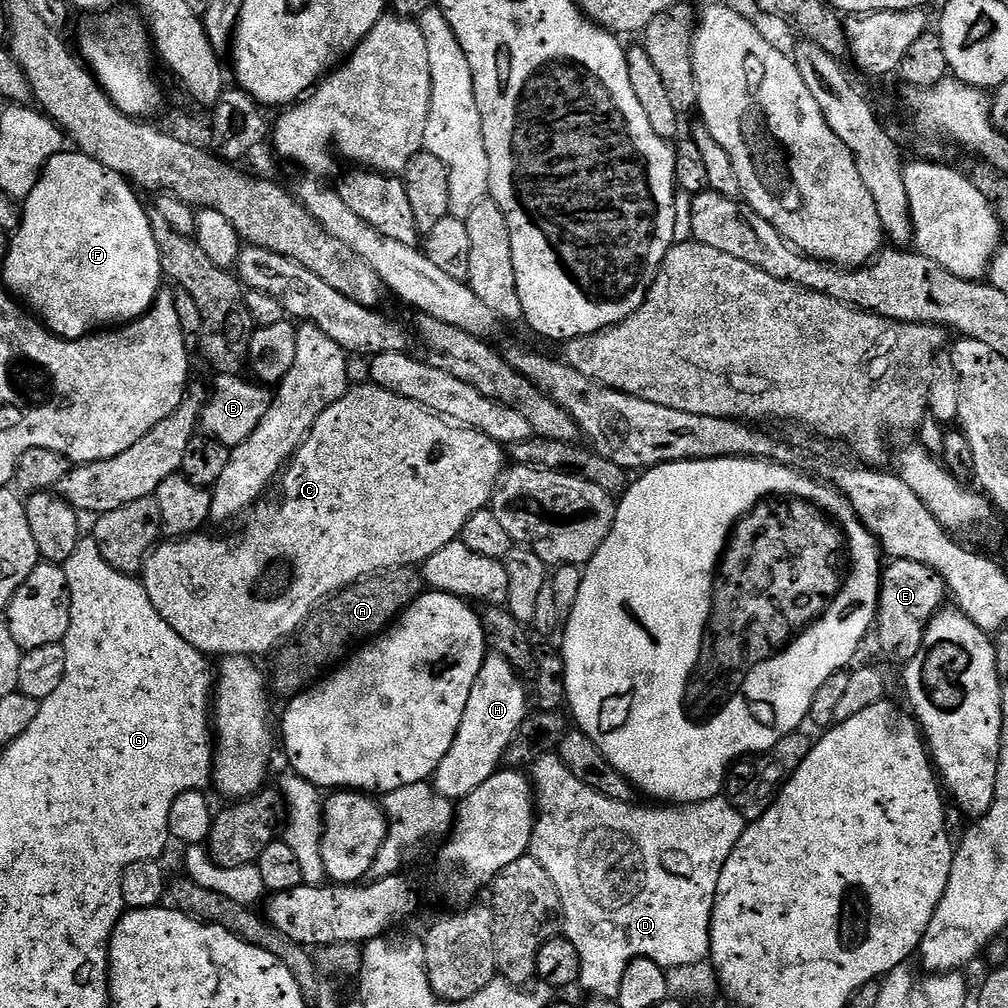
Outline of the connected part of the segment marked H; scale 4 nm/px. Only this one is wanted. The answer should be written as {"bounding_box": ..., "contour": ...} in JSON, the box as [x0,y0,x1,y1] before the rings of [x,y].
{"bounding_box":[434,654,530,802],"contour":[[[492,654],[485,659],[470,690],[470,702],[466,702],[458,734],[446,758],[442,758],[436,768],[434,787],[439,796],[459,802],[474,790],[478,790],[501,767],[504,752],[530,713],[528,696],[519,679],[521,677],[505,656]]]}

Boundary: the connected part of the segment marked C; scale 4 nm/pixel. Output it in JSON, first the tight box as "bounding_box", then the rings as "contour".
{"bounding_box":[142,382,506,658],"contour":[[[365,382],[361,388],[349,387],[345,396],[338,398],[338,402],[334,402],[316,419],[314,426],[308,431],[308,437],[297,448],[295,456],[288,461],[278,480],[280,493],[277,496],[269,495],[261,499],[247,513],[248,525],[245,526],[241,536],[232,536],[229,540],[211,540],[210,537],[204,536],[205,534],[193,534],[180,539],[168,538],[157,543],[142,561],[144,589],[150,602],[154,602],[154,610],[158,610],[162,619],[199,652],[212,658],[226,656],[260,658],[263,652],[270,651],[271,653],[279,649],[289,638],[295,636],[304,627],[304,623],[307,622],[314,609],[323,605],[337,592],[343,592],[345,588],[359,584],[367,580],[369,576],[375,576],[381,572],[423,565],[424,561],[430,558],[430,554],[442,550],[442,546],[453,543],[466,526],[468,519],[475,512],[485,511],[489,507],[492,494],[496,491],[506,468],[504,452],[505,449],[486,434],[475,432],[472,428],[465,428],[455,422],[449,422],[445,417],[429,409],[421,408],[413,400],[386,390],[378,384]]]}

